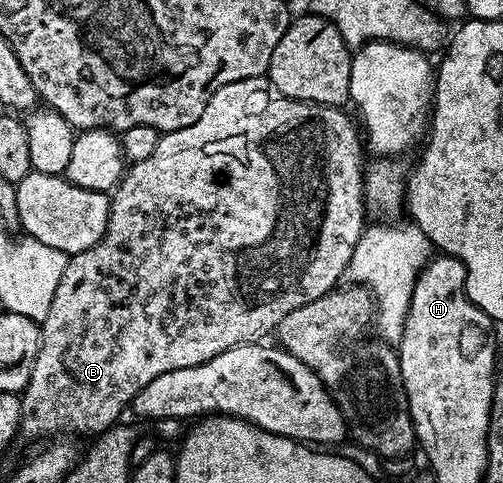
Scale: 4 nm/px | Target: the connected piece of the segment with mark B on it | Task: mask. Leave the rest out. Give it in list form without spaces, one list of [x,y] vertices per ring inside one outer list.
[[[266,75],[228,83],[220,87],[212,99],[208,99],[208,107],[204,107],[204,115],[200,115],[196,123],[171,133],[162,133],[156,143],[156,151],[152,151],[148,159],[133,162],[125,170],[110,197],[105,235],[88,247],[88,251],[80,251],[69,258],[64,275],[56,283],[48,317],[40,324],[42,342],[36,355],[36,367],[32,367],[32,379],[28,379],[28,387],[20,395],[20,433],[23,438],[54,439],[59,435],[74,435],[70,433],[105,433],[121,418],[118,416],[128,409],[136,394],[156,379],[156,375],[168,375],[168,371],[180,371],[180,367],[196,367],[232,347],[269,338],[266,336],[277,330],[284,315],[296,311],[296,307],[304,307],[304,303],[320,299],[341,282],[338,280],[343,280],[352,251],[356,251],[356,243],[361,239],[368,221],[362,161],[364,141],[346,111],[337,105],[317,105],[285,97],[276,91]]]

